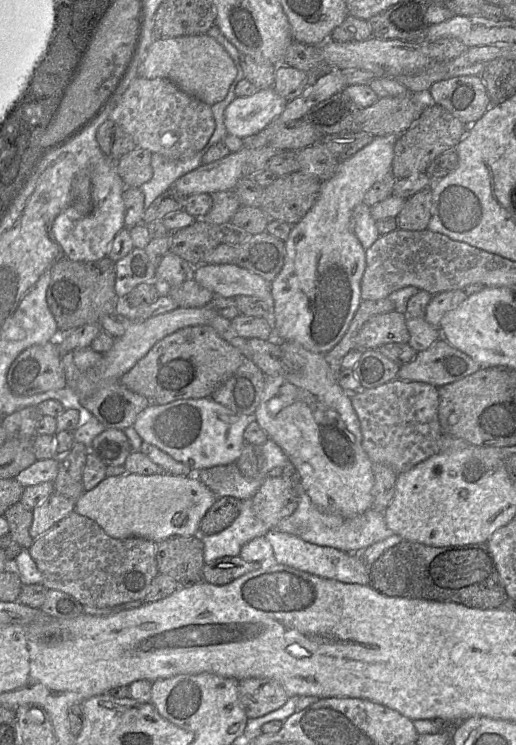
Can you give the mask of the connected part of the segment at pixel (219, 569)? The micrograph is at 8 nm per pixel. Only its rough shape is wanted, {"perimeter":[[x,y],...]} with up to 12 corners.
{"perimeter":[[239,556],[204,565],[202,581],[223,586],[262,566]]}

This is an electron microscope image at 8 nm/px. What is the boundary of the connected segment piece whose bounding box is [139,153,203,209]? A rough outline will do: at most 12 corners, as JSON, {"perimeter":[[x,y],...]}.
{"perimeter":[[152,153],[153,176],[139,187],[145,209],[180,177],[203,164],[203,153],[173,160]]}

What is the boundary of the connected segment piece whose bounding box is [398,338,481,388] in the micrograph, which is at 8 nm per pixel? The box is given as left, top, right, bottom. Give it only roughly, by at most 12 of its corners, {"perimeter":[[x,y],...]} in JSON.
{"perimeter":[[440,338],[398,378],[439,388],[480,368]]}

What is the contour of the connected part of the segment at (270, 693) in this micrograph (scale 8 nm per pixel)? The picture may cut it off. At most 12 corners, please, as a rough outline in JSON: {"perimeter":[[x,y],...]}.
{"perimeter":[[267,678],[238,681],[248,719],[281,708],[283,686]]}

